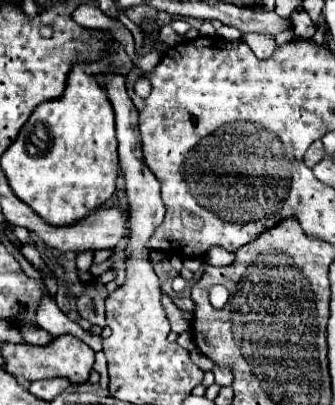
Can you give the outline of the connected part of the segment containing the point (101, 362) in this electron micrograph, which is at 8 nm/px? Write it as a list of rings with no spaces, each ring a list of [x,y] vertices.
[[[99,351],[95,354],[95,362],[93,369],[99,373],[100,381],[99,385],[102,389],[108,389],[108,369],[107,369],[107,360],[103,351]]]

